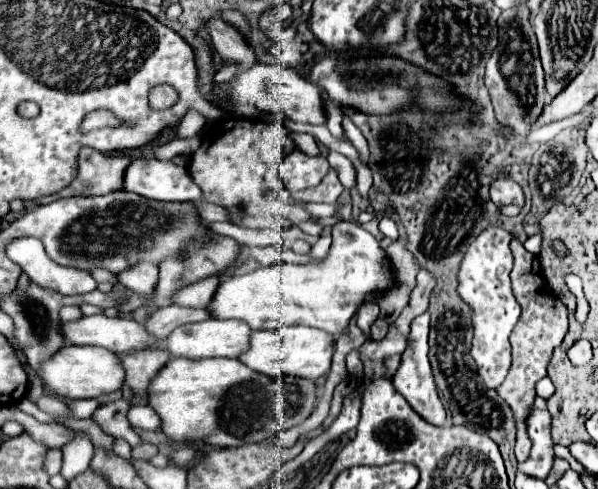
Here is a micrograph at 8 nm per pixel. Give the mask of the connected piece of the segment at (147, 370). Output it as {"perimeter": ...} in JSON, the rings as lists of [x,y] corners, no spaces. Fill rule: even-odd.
{"perimeter":[[[142,349],[136,353],[120,355],[126,369],[126,385],[142,397],[148,397],[148,385],[158,375],[158,371],[170,361],[166,349]]]}

